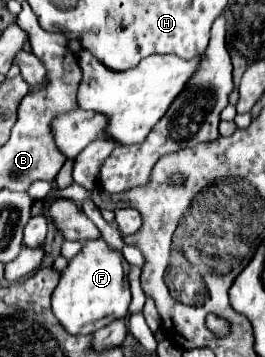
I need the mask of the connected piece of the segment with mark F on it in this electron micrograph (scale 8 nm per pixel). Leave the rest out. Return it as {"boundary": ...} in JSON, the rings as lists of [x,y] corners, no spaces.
{"boundary":[[[102,237],[88,239],[82,251],[70,259],[52,293],[52,311],[68,333],[88,335],[128,313],[130,291],[126,291],[122,261],[122,251],[112,249]]]}

